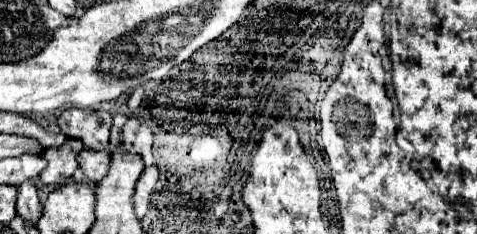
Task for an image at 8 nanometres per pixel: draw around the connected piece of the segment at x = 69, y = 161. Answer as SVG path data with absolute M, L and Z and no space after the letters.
M67 139L63 147L45 149L43 157L47 159L47 167L41 171L43 185L63 185L77 171L77 155L81 153L83 143L77 139Z

